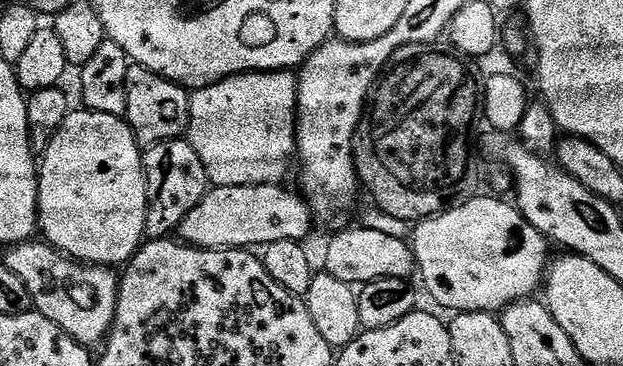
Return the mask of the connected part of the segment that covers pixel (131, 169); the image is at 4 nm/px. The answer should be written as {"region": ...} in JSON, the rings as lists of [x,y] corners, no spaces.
{"region":[[[84,109],[70,110],[39,159],[37,180],[37,222],[44,242],[63,256],[83,264],[124,265],[145,239],[149,198],[142,144],[120,115]]]}

